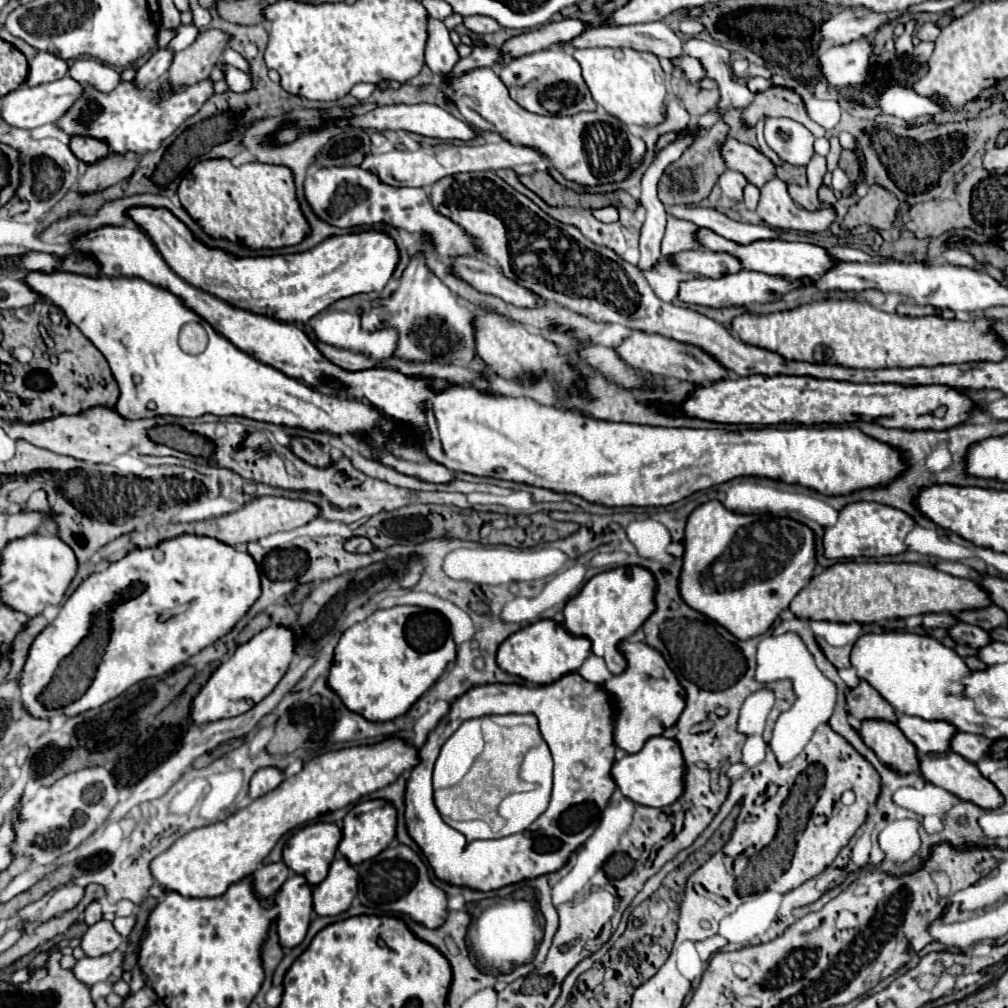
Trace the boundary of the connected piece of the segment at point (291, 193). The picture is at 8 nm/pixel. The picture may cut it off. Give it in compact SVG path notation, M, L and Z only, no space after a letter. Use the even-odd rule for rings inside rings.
M228 159L202 160L180 181L178 197L206 235L242 241L250 251L298 245L310 233L310 223L296 197L294 173L282 165L244 163L234 167Z

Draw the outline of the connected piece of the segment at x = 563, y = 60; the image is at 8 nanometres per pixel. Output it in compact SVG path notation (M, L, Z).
M542 49L512 59L498 69L498 77L510 91L510 97L530 113L538 115L576 115L580 111L594 111L596 103L580 75L580 65L570 51Z

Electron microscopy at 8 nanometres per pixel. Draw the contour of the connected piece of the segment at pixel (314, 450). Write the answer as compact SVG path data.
M292 437L292 451L300 457L300 459L304 459L306 463L310 463L310 465L314 465L314 467L322 467L322 469L326 469L326 467L330 467L332 465L332 457L328 455L328 453L324 453L322 449L320 449L320 445L318 443L314 443L312 439L308 439L308 437Z

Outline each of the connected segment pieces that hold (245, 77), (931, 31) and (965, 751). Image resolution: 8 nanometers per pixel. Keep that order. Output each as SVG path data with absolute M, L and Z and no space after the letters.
M226 65L224 71L226 71L226 83L230 85L232 91L246 93L246 91L252 89L252 77L248 73L244 73L244 71L236 69L236 67L230 67L230 65Z
M926 23L926 25L922 25L922 27L916 31L916 37L918 37L920 41L934 41L938 35L940 35L940 29L938 29L934 23Z
M954 733L950 739L950 751L962 755L970 763L986 759L986 747L990 747L990 739L974 733Z

